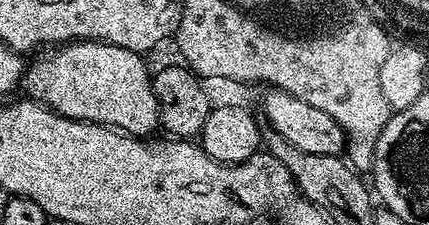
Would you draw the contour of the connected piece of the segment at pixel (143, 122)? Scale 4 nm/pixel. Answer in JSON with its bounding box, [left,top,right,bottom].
[26,41,160,139]

